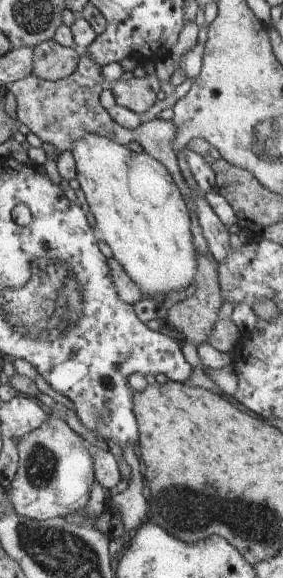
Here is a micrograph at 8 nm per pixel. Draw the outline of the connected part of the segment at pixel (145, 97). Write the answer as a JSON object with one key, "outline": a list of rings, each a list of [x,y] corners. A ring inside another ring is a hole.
{"outline":[[[146,63],[146,71],[148,73],[145,73],[144,77],[117,81],[111,88],[116,104],[137,114],[152,107],[163,85],[156,78],[154,63]]]}

